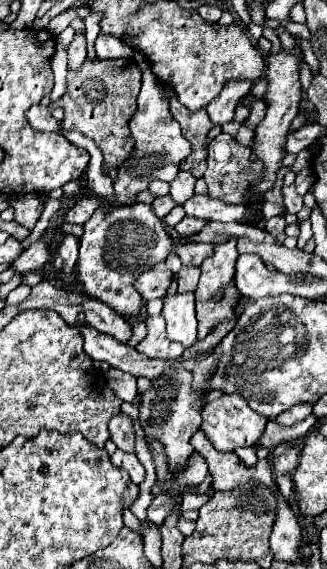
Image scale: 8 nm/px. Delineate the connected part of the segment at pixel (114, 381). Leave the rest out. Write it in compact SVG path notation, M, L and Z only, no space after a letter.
M109 369L105 373L105 379L107 379L107 385L113 389L113 393L127 401L127 403L133 403L133 399L139 395L137 391L137 379L131 377L129 373L123 373L123 371L117 371L117 369Z

